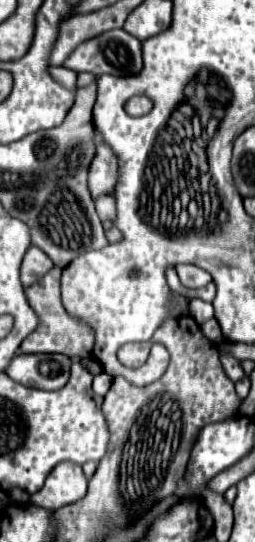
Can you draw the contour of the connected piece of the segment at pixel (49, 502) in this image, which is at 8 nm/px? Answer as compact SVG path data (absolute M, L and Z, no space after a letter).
M59 462L51 470L51 474L45 480L45 486L35 492L29 502L47 508L47 510L57 510L65 504L73 504L79 498L83 498L87 492L87 478L81 470L81 466L75 466L73 462Z

